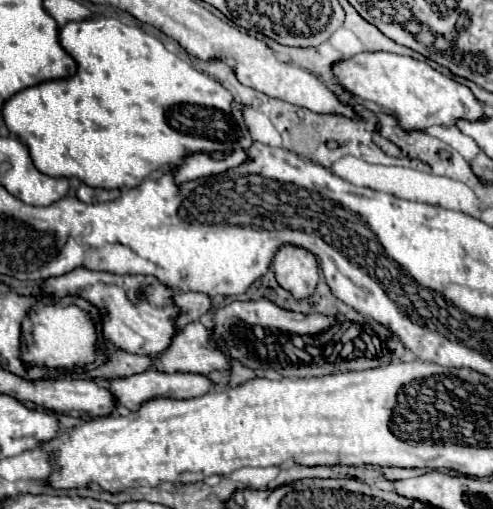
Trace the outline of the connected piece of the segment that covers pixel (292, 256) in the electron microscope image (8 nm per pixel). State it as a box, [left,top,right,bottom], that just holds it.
[273,247,321,301]

